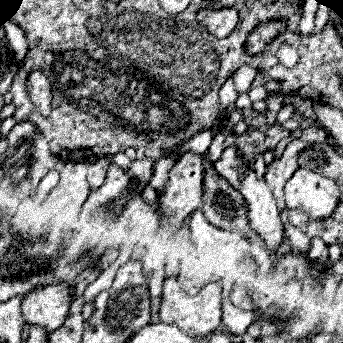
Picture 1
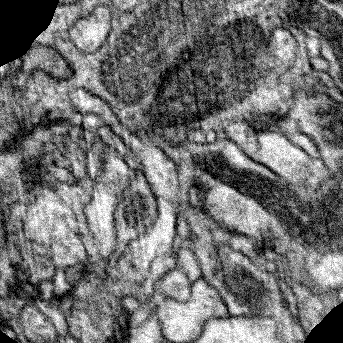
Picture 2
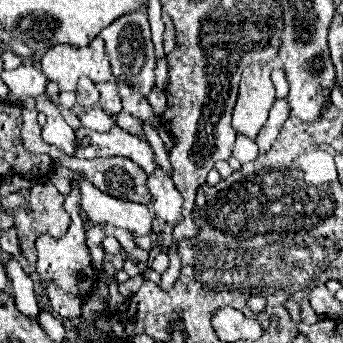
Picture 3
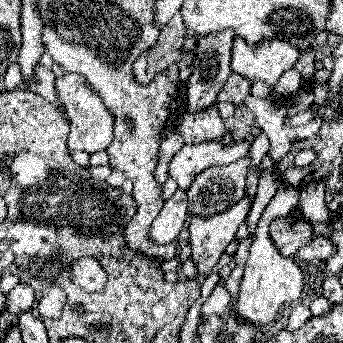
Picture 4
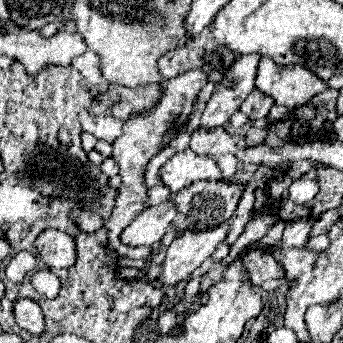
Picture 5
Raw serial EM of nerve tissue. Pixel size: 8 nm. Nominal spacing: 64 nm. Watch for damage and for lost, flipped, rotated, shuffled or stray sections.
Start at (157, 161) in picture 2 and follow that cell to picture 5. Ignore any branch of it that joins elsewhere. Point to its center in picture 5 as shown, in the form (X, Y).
(146, 229)

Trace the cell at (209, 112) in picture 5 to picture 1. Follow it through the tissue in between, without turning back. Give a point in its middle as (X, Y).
(119, 312)

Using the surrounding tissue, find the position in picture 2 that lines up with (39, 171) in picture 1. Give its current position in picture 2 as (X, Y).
(303, 125)

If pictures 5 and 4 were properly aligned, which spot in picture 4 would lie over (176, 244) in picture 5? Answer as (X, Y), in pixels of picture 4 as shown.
(194, 240)

